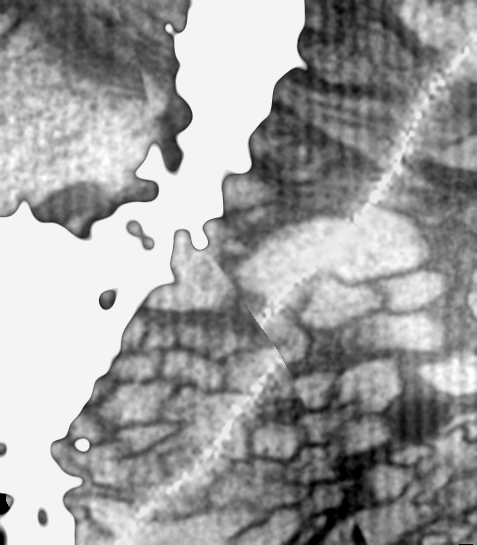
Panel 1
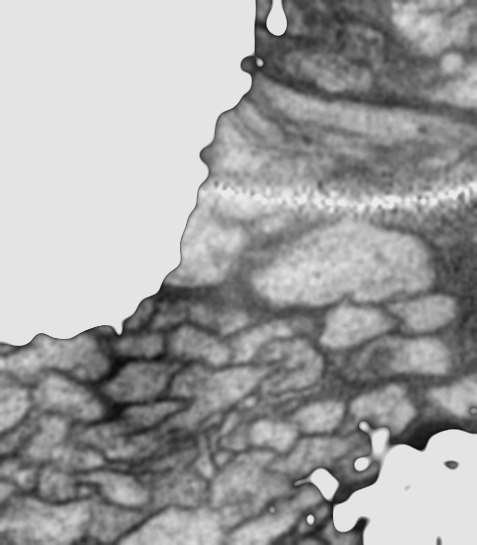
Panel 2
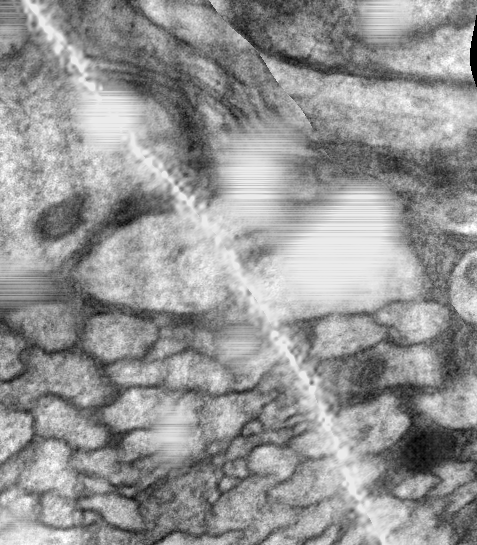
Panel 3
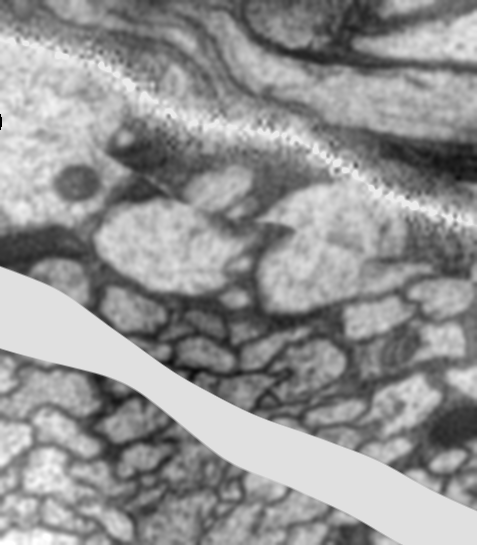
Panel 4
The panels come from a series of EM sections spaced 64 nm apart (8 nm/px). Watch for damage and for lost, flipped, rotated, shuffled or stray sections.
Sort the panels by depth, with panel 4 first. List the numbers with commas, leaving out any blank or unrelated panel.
4, 3, 2, 1

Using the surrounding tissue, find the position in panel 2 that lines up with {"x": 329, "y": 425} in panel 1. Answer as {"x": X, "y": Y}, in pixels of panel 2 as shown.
{"x": 345, "y": 448}

